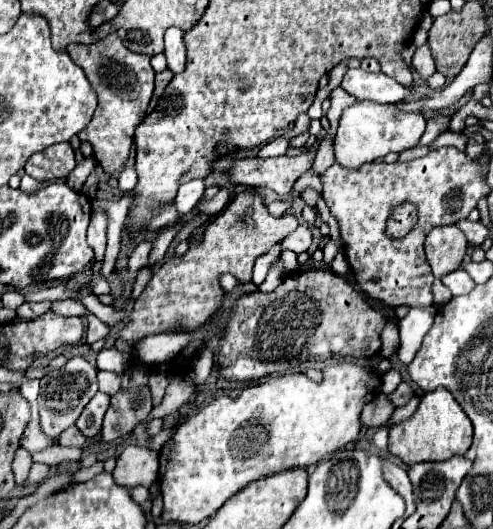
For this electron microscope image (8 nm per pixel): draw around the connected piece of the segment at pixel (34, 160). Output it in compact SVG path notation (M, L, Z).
M58 143L58 145L52 145L52 147L32 155L26 161L24 171L38 181L66 179L68 173L74 169L74 165L76 165L76 161L74 161L74 151L72 151L70 143Z

